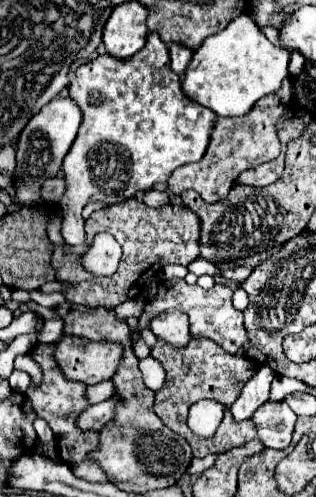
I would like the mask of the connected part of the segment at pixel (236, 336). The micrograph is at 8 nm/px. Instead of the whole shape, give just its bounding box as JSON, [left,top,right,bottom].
[140,279,248,353]

